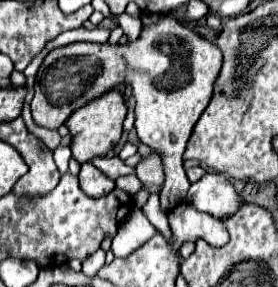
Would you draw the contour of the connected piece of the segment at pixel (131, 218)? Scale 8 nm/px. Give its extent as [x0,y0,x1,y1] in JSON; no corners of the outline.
[112,211,156,257]

